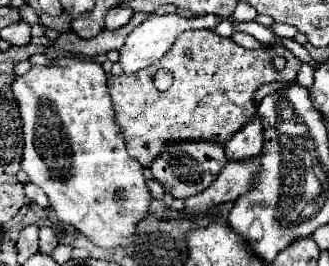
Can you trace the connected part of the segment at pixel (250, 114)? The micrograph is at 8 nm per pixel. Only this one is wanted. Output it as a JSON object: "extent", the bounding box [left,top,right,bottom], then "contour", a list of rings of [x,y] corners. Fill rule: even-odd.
{"extent":[107,31,301,167],"contour":[[[185,31],[181,39],[173,45],[173,51],[165,55],[165,59],[137,71],[137,73],[121,73],[121,75],[109,75],[107,87],[117,111],[117,123],[123,129],[125,143],[129,157],[141,163],[141,167],[151,167],[151,163],[165,151],[165,145],[169,143],[181,143],[181,141],[213,141],[213,143],[227,143],[245,123],[249,123],[257,115],[257,103],[253,101],[253,93],[271,81],[293,81],[297,77],[297,71],[301,67],[301,61],[285,47],[261,47],[261,49],[245,49],[237,45],[233,39],[221,37],[215,31]],[[273,57],[285,57],[287,67],[279,73],[275,71],[271,59]],[[159,69],[167,69],[173,73],[173,85],[167,91],[159,91],[153,85],[153,77]]]}

